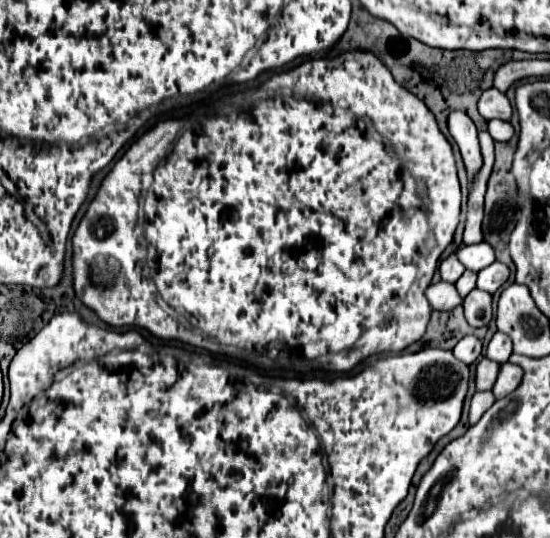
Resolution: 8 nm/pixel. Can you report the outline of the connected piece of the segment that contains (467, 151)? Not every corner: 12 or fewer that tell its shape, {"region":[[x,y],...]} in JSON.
{"region":[[464,112],[448,116],[468,176],[482,162],[476,126]]}

